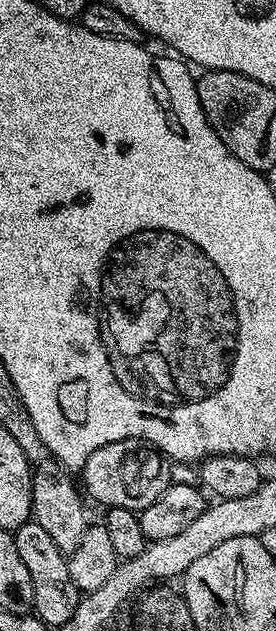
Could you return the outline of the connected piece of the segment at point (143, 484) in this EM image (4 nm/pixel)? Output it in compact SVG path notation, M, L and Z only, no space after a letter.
M118 440L117 442L109 442L105 446L101 446L97 450L93 450L93 454L89 454L89 458L85 462L85 466L81 470L81 476L83 476L83 484L82 487L85 489L87 487L87 492L92 496L93 499L96 500L97 503L103 504L102 506L106 506L107 508L124 508L125 510L129 510L130 512L134 512L136 514L142 512L145 506L149 506L153 502L157 502L157 498L160 494L167 488L169 483L169 477L167 477L167 464L168 461L164 459L162 455L156 449L152 448L150 444L142 441L142 440Z

